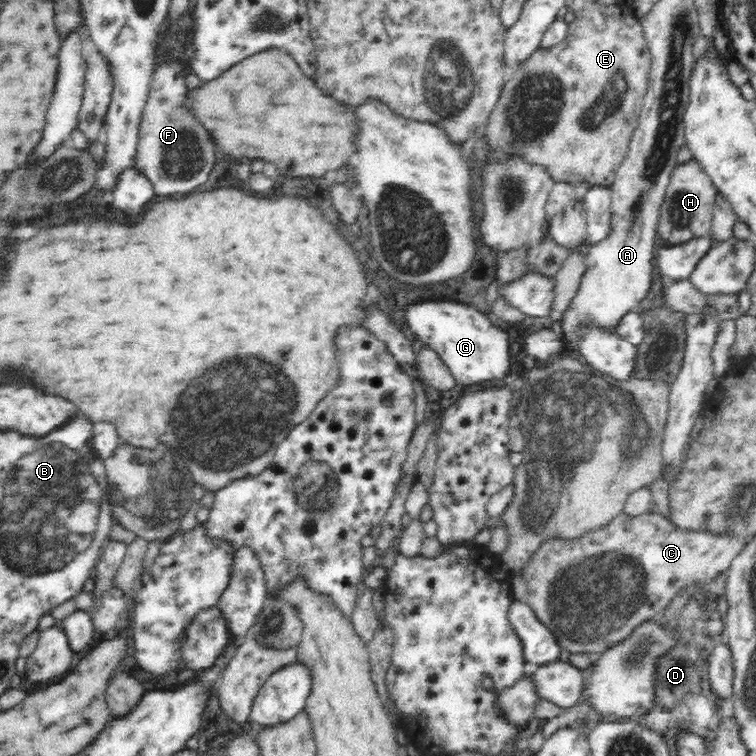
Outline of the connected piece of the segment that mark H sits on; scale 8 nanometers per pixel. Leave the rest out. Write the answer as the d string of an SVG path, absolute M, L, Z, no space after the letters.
M694 159L680 163L671 174L670 182L665 192L658 227L658 240L662 240L663 246L679 245L710 235L711 223L715 212L715 200L718 198L718 190L712 179L704 172L704 169Z

